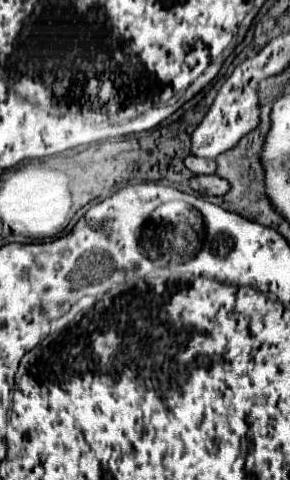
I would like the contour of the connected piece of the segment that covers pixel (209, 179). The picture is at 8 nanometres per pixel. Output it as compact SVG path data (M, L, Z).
M192 176L190 188L200 192L202 196L222 196L228 190L226 180L218 176Z

